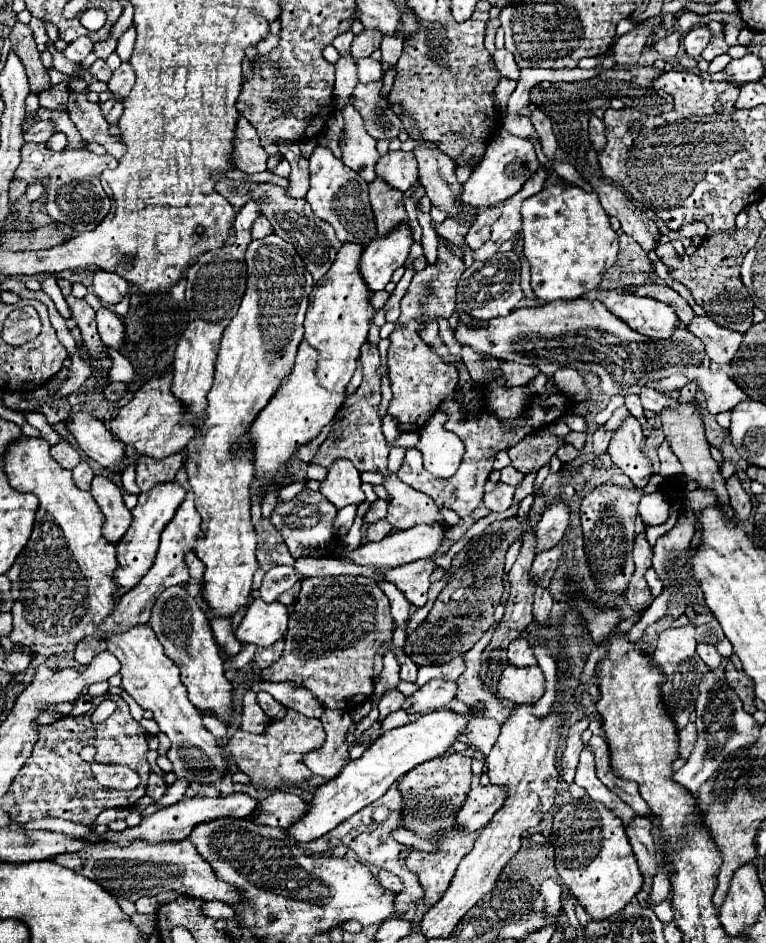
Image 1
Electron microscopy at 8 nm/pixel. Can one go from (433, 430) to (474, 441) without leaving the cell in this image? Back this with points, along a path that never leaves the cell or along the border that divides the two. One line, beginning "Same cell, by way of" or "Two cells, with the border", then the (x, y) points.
Two cells, with the border (451, 476), (458, 472), (459, 466), (462, 464), (464, 444), (457, 434), (444, 429), (445, 422), (448, 420), (447, 413), (438, 411)

